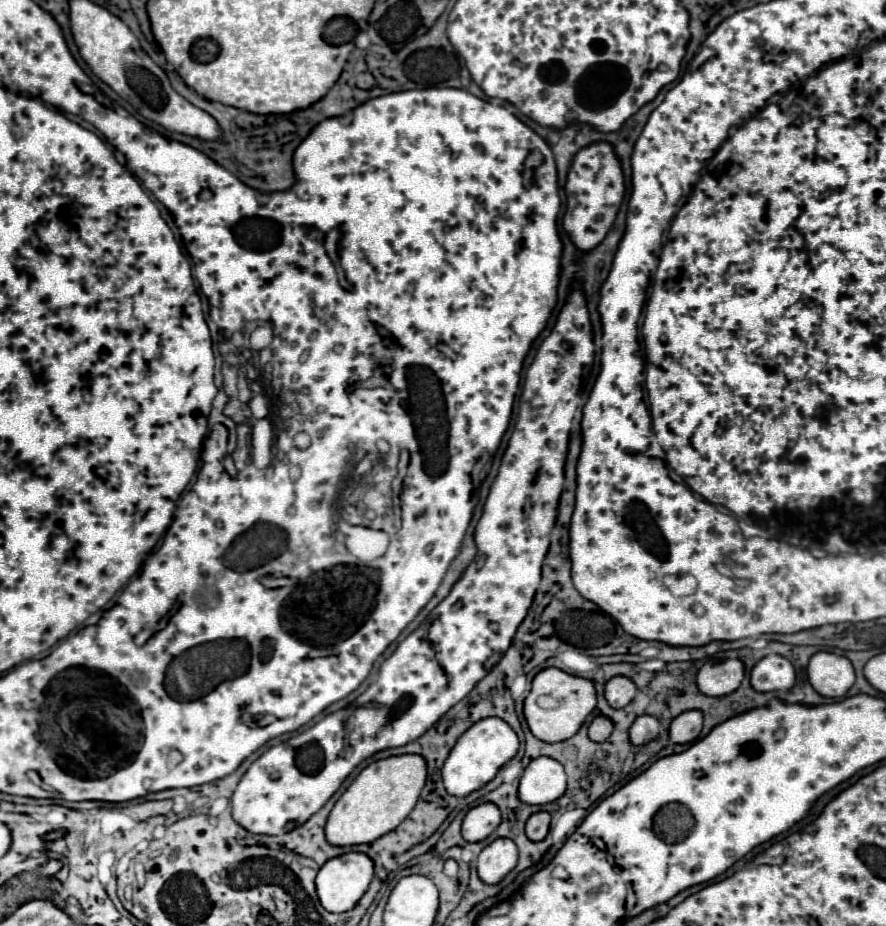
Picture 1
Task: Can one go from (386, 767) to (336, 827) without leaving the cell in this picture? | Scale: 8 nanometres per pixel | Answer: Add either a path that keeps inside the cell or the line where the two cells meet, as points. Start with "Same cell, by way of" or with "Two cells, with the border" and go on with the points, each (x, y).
Same cell, by way of (365, 800)

